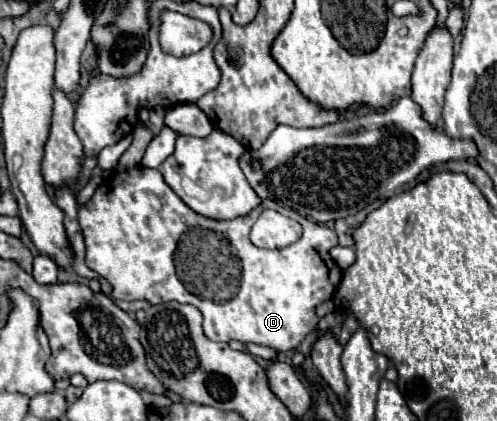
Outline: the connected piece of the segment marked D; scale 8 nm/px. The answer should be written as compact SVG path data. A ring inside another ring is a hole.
M138 165L132 171L112 173L108 179L104 179L102 187L96 189L94 197L78 211L78 223L86 241L86 265L112 285L112 301L146 299L150 303L190 303L204 315L204 335L210 341L226 343L236 339L286 353L296 349L300 341L318 327L320 317L316 307L332 299L342 279L342 271L338 271L338 265L334 259L330 259L328 253L334 245L338 245L338 237L332 229L312 223L300 217L296 211L284 209L282 205L274 203L272 207L288 217L294 217L302 225L304 233L302 239L290 247L278 251L262 251L248 239L250 227L264 211L262 205L244 217L236 217L232 221L214 221L194 213L166 185L158 169L146 169Z

